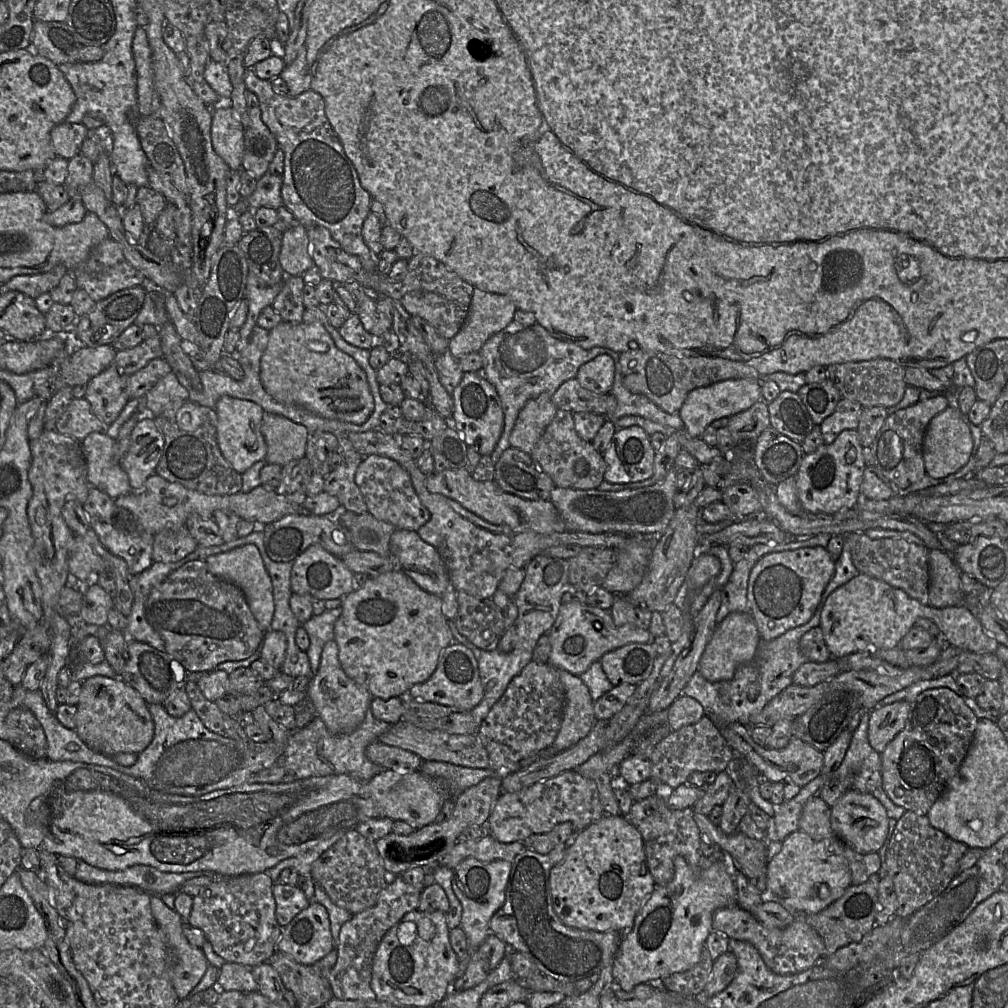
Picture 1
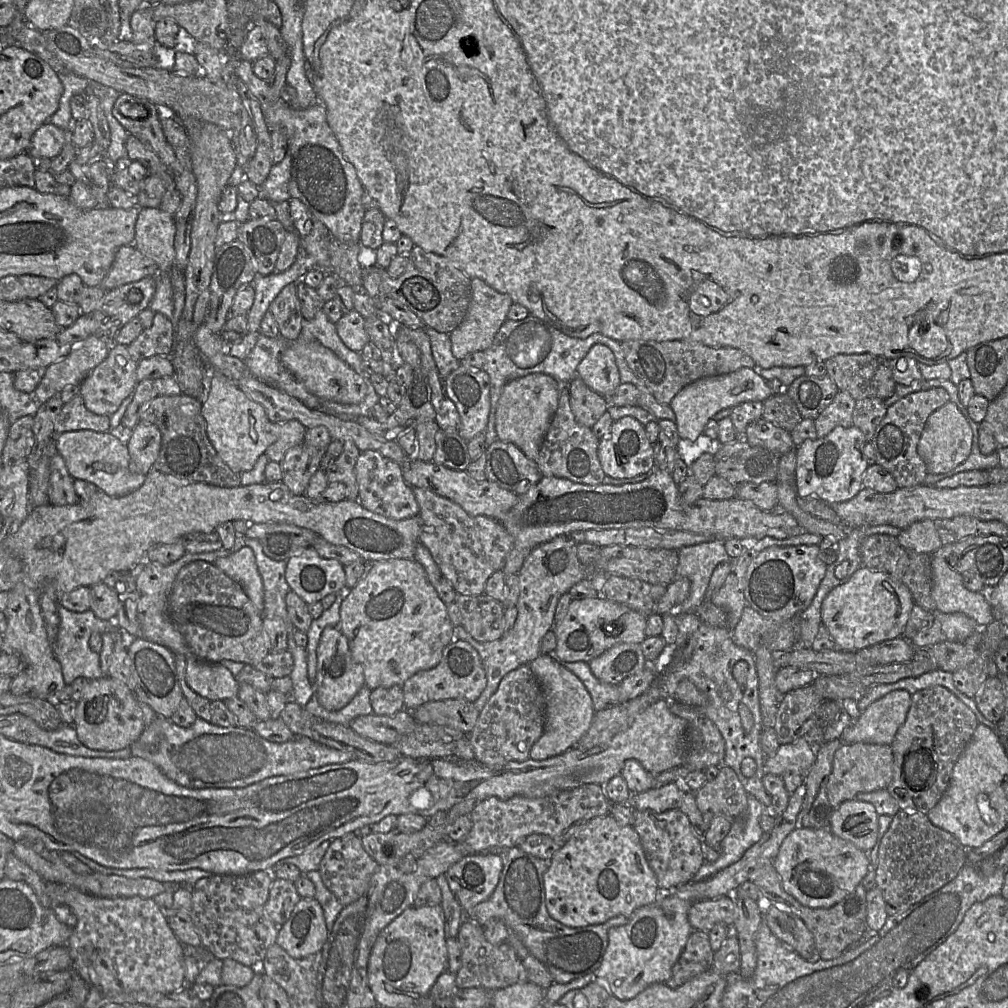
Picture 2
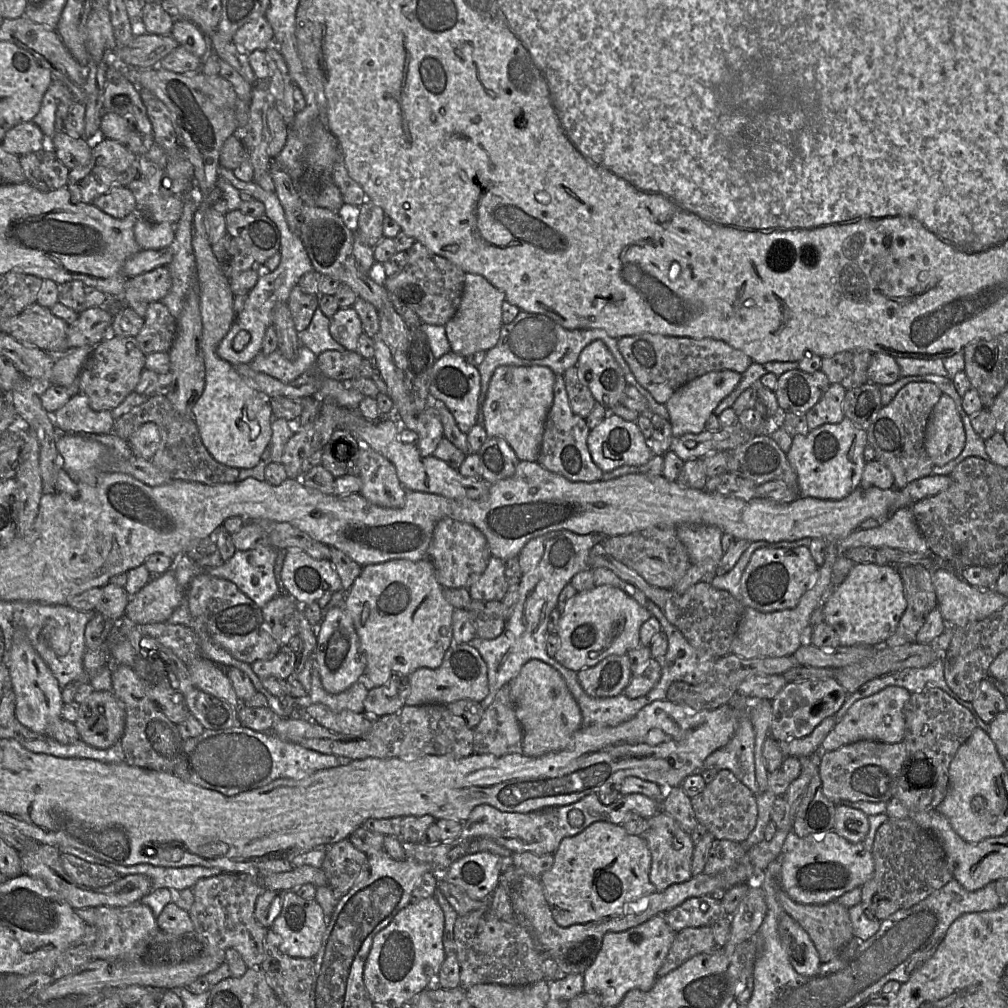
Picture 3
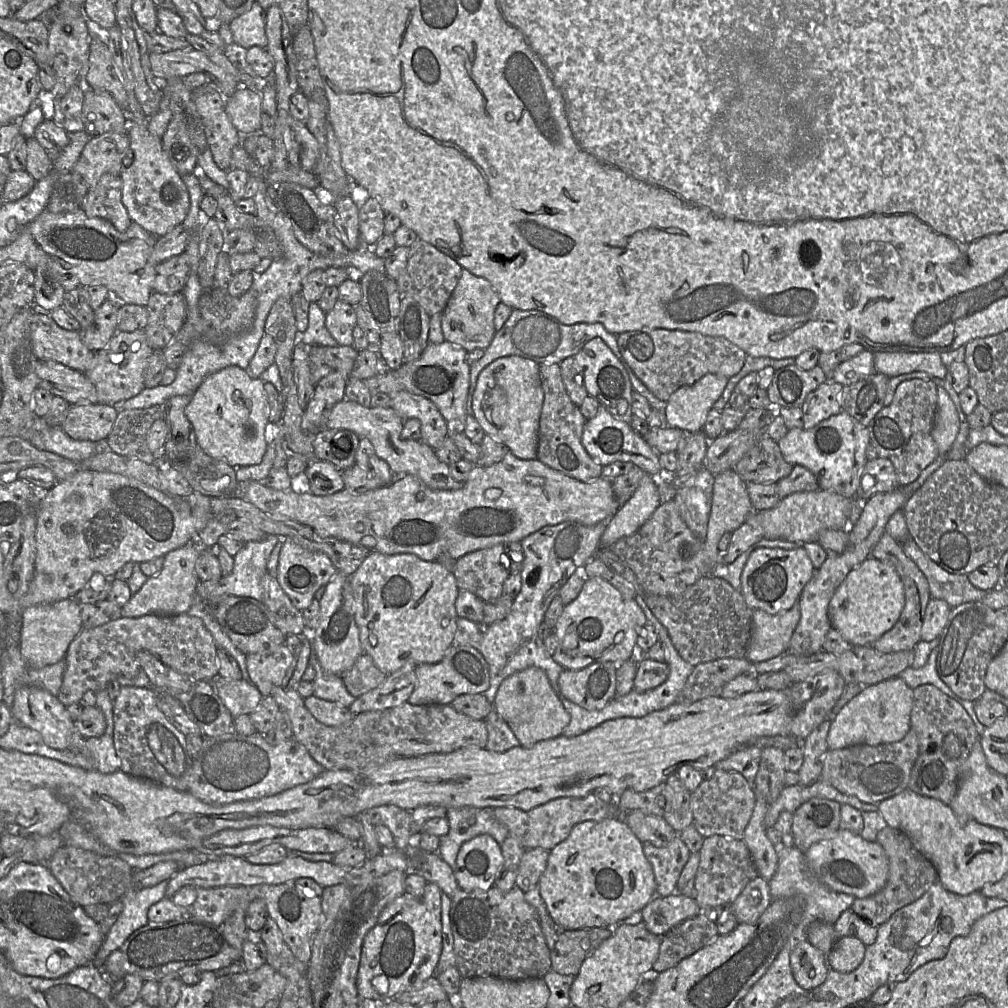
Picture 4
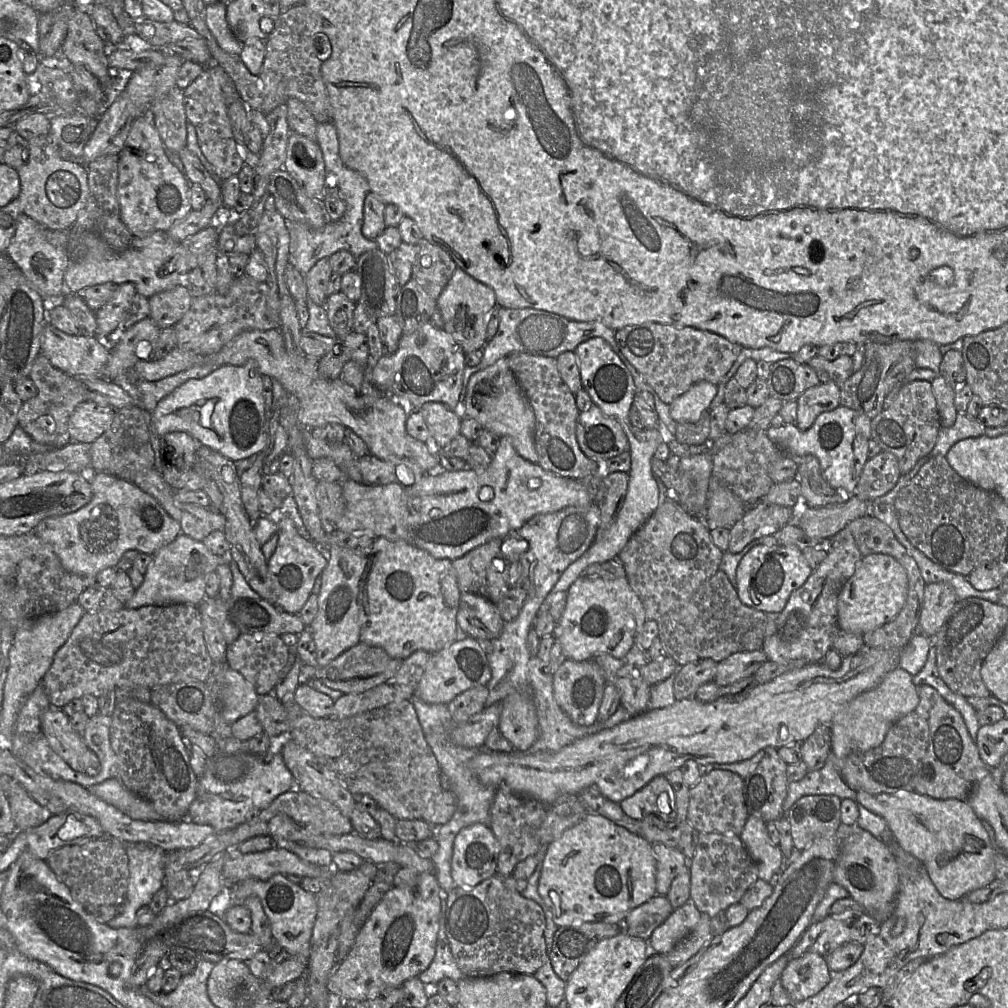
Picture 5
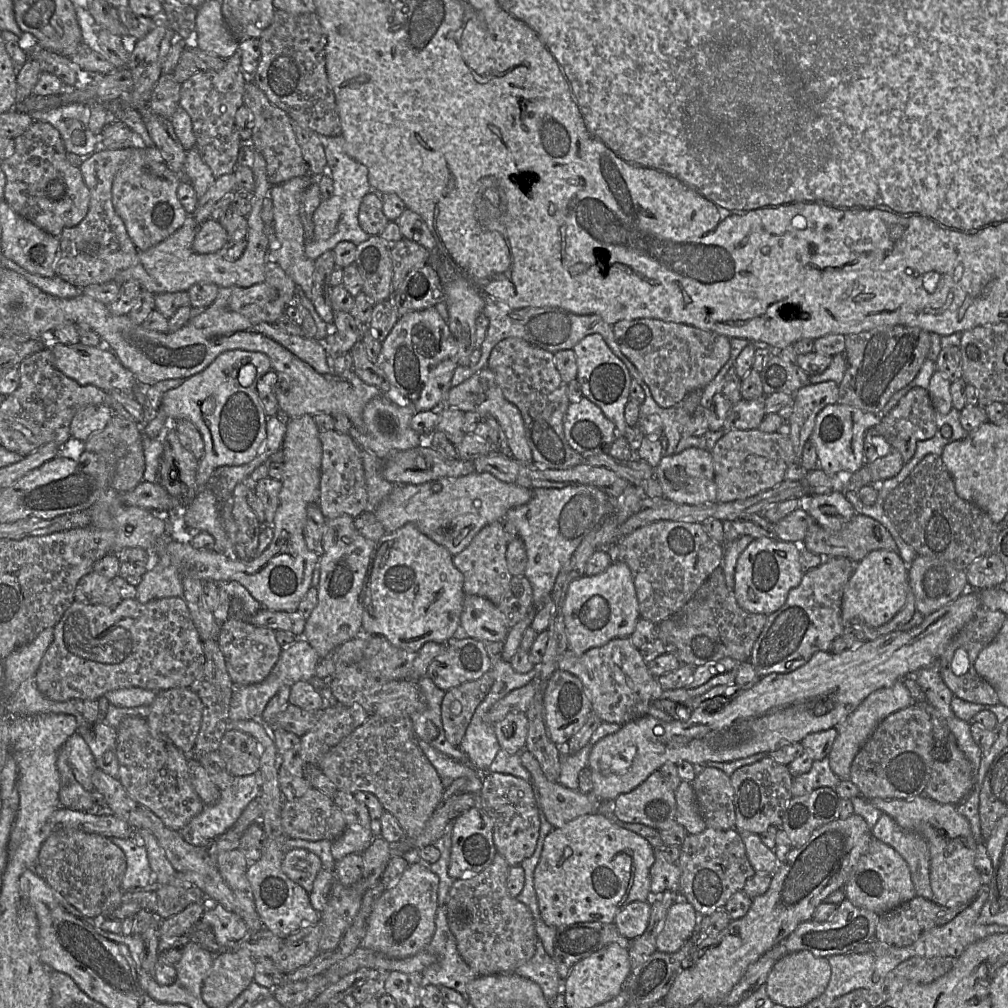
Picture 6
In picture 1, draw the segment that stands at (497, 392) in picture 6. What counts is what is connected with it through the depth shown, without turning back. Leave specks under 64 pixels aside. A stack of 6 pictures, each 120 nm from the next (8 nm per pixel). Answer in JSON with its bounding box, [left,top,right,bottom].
[510,393,557,454]

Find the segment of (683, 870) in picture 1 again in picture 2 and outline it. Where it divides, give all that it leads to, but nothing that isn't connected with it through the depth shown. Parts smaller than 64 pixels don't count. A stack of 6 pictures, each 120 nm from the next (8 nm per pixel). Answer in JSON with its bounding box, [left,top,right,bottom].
[593,891,701,1000]

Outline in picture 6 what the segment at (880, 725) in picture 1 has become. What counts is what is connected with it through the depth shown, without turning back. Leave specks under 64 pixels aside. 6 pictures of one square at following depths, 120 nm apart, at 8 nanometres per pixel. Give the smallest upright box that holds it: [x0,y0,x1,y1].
[828,679,913,780]

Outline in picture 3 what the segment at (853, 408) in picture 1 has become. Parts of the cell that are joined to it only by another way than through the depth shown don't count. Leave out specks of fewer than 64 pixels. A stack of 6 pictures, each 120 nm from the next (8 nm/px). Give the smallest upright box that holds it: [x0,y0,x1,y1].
[805,384,846,431]

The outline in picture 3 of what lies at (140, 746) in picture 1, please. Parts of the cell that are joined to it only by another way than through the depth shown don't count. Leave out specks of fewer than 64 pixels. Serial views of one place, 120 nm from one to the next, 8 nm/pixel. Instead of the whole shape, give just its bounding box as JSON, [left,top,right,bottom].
[74,691,125,749]

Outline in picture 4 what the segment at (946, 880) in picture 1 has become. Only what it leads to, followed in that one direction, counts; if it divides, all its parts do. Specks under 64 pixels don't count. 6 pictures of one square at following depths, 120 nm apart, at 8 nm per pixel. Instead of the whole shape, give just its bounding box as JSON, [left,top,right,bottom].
[850,825,938,925]

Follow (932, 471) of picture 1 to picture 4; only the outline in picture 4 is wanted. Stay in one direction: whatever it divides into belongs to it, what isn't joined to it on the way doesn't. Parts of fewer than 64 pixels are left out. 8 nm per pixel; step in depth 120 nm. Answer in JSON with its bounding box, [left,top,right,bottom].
[931,386,960,455]

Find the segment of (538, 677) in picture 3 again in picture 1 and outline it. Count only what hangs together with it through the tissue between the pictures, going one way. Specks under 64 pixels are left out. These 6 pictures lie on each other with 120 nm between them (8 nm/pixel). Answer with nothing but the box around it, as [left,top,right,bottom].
[551,669,596,753]

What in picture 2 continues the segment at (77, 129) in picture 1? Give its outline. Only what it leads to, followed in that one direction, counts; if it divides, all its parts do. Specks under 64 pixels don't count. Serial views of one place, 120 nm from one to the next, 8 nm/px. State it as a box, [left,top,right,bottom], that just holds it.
[26,122,70,159]

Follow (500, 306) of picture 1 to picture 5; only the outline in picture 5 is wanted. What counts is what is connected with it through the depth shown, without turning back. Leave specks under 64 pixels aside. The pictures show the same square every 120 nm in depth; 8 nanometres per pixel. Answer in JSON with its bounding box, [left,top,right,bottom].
[437,267,496,354]

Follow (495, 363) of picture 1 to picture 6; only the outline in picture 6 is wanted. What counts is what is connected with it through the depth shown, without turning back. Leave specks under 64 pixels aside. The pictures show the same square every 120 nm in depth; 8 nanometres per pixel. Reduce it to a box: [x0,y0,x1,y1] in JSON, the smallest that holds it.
[470,293,631,376]

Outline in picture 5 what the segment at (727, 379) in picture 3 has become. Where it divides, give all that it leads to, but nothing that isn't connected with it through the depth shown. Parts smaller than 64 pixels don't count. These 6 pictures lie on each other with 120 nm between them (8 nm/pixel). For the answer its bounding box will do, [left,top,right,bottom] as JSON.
[669,381,717,423]

